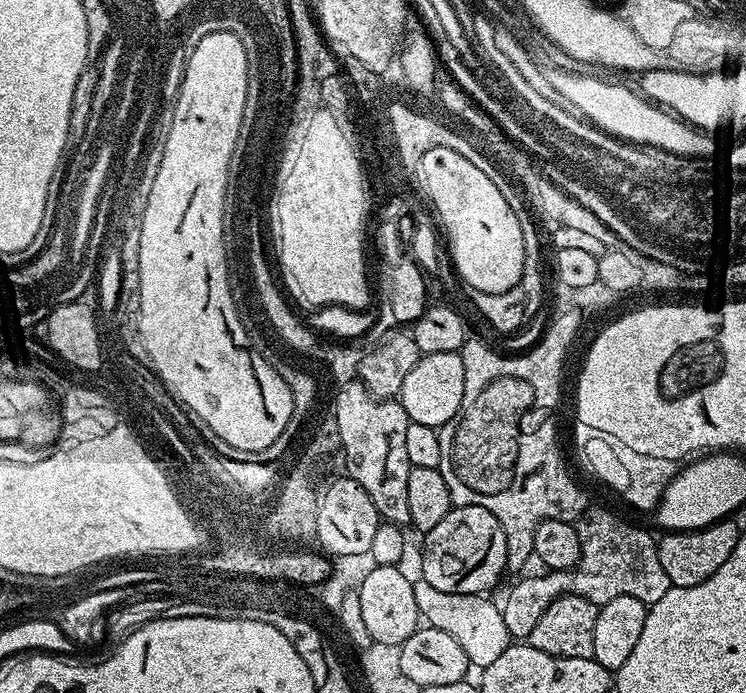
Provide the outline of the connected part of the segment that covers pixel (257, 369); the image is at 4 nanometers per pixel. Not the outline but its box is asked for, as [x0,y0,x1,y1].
[138,33,292,450]

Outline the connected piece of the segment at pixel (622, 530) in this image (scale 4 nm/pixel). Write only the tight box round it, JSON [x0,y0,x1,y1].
[502,506,672,637]

